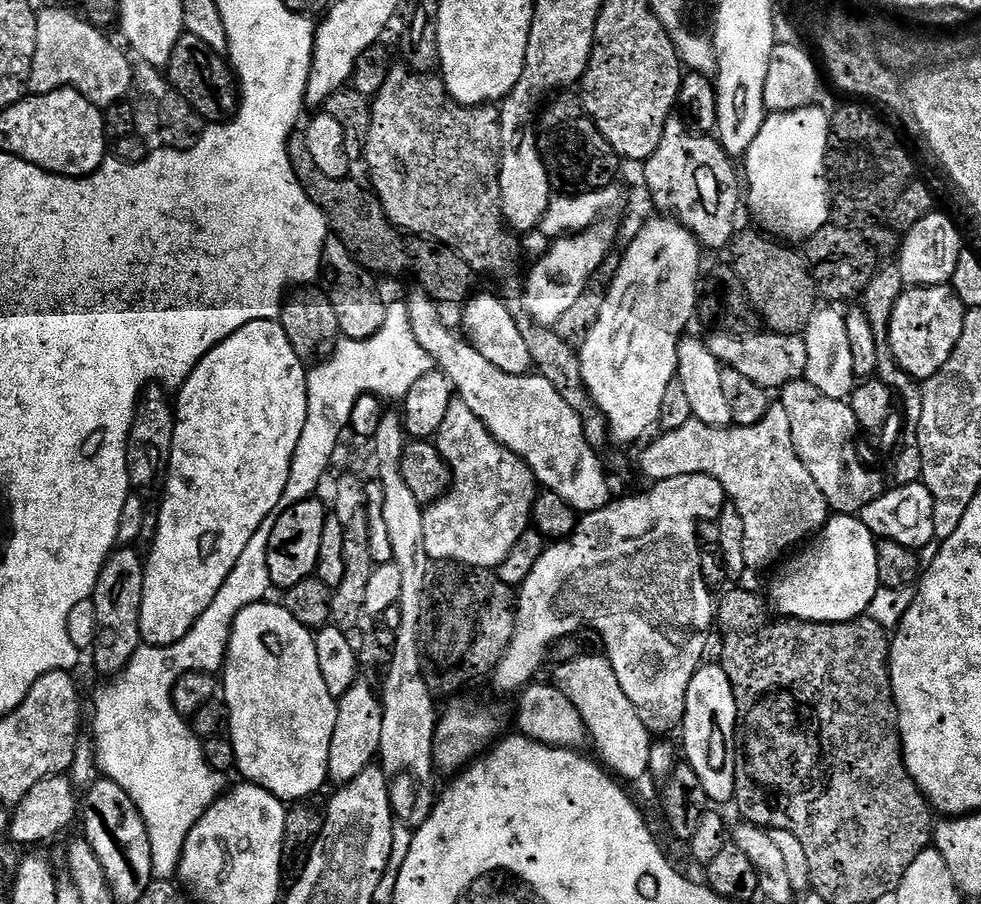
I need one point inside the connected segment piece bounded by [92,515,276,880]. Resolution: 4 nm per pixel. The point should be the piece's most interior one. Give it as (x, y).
(142, 744)

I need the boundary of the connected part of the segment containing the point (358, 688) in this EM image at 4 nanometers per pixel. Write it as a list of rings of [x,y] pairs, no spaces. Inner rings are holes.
[[[371,683],[351,684],[344,696],[339,697],[336,709],[338,722],[334,726],[334,738],[330,738],[330,758],[328,759],[328,779],[333,785],[349,784],[362,770],[373,767],[380,754],[382,742],[382,714],[384,705]]]

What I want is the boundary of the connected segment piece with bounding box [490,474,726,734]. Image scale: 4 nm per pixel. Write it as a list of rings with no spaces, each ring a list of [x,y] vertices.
[[[678,474],[678,478],[655,481],[649,488],[652,489],[649,492],[642,493],[641,496],[628,496],[625,500],[613,499],[607,508],[600,508],[596,512],[581,515],[576,531],[567,540],[558,540],[545,547],[542,558],[538,558],[534,570],[530,570],[530,578],[526,578],[518,588],[516,632],[512,636],[506,654],[497,662],[490,676],[490,680],[496,683],[498,691],[516,694],[527,688],[537,679],[536,671],[543,666],[544,659],[550,656],[550,649],[556,641],[571,637],[583,628],[593,628],[603,640],[602,648],[608,660],[614,666],[616,673],[622,678],[626,698],[630,698],[634,710],[638,710],[638,714],[648,725],[649,732],[668,734],[671,728],[679,729],[683,725],[684,711],[686,710],[686,702],[684,701],[686,690],[690,686],[690,678],[694,678],[694,674],[699,670],[702,661],[705,659],[704,643],[708,640],[708,631],[711,628],[713,631],[714,628],[714,596],[712,600],[711,594],[708,593],[708,584],[704,581],[705,561],[700,554],[701,543],[696,537],[696,528],[702,522],[719,521],[726,503],[726,497],[724,487],[706,474]]]

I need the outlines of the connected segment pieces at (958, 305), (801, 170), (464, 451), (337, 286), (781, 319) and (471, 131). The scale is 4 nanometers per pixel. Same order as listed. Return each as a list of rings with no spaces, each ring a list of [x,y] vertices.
[[[948,284],[925,288],[905,287],[888,322],[888,346],[898,367],[917,382],[938,374],[938,370],[942,370],[950,358],[954,346],[958,346],[958,338],[962,338],[965,311],[964,303]]]
[[[810,106],[793,112],[773,112],[765,115],[762,130],[758,130],[758,138],[754,138],[747,156],[743,157],[742,172],[746,177],[746,208],[752,211],[753,218],[761,224],[759,227],[769,237],[780,242],[806,242],[814,234],[818,234],[818,230],[828,227],[828,222],[824,219],[824,212],[828,212],[825,207],[829,200],[825,195],[828,182],[820,184],[820,156],[824,156],[826,136],[824,115],[813,112]]]
[[[459,398],[453,399],[450,410],[446,410],[446,419],[443,420],[442,426],[438,430],[438,434],[434,437],[434,443],[438,451],[442,454],[444,461],[450,466],[452,471],[452,486],[450,491],[446,493],[438,502],[427,505],[424,509],[424,529],[426,530],[426,554],[429,561],[439,562],[442,560],[454,560],[457,564],[469,564],[475,568],[499,569],[500,564],[506,558],[506,554],[510,554],[510,550],[514,550],[514,542],[518,542],[518,538],[522,538],[522,534],[529,531],[532,524],[532,507],[538,495],[538,485],[536,475],[530,470],[530,466],[520,457],[515,456],[513,452],[506,446],[502,446],[494,437],[488,427],[479,420],[474,414],[474,410],[470,410],[470,406],[466,406]]]
[[[331,234],[326,238],[324,243],[324,253],[322,254],[322,281],[323,287],[330,298],[330,306],[334,306],[334,315],[338,318],[340,335],[346,340],[365,340],[378,330],[386,322],[388,313],[388,304],[384,296],[380,293],[380,288],[376,285],[377,277],[368,269],[364,268],[342,246],[338,237]]]
[[[740,230],[733,235],[730,245],[731,267],[736,269],[736,277],[744,284],[744,293],[769,333],[803,333],[809,318],[818,308],[816,284],[805,257],[792,249],[795,247],[785,246],[756,232]]]
[[[407,66],[389,67],[388,77],[371,101],[369,130],[364,142],[363,160],[368,167],[368,179],[371,191],[376,193],[382,210],[387,214],[388,221],[402,232],[414,236],[431,238],[437,244],[445,244],[469,264],[473,272],[483,274],[489,272],[492,276],[512,276],[520,264],[520,244],[515,235],[506,227],[504,216],[500,213],[500,109],[490,104],[469,106],[459,104],[446,90],[443,79],[436,74],[414,72]]]

